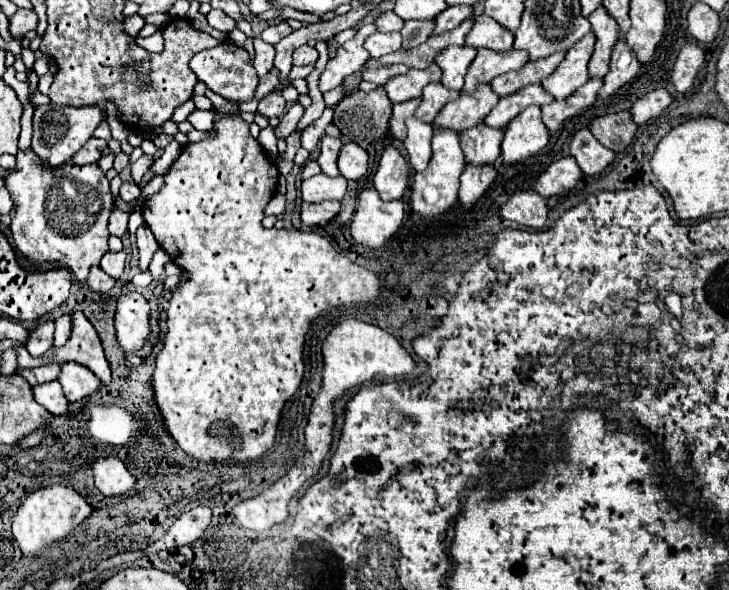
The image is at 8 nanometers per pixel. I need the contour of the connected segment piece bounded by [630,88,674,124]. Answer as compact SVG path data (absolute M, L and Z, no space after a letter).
M652 90L646 96L642 96L634 106L632 106L632 118L636 124L646 124L652 118L658 118L670 104L674 102L674 96L666 90Z

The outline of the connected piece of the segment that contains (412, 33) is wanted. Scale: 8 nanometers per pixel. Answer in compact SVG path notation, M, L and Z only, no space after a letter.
M406 22L402 28L402 48L414 48L422 44L430 34L430 26L434 26L434 22Z

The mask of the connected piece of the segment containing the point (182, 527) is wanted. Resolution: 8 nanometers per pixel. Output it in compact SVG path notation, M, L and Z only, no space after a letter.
M196 506L188 512L184 512L170 526L170 530L162 536L162 539L152 543L149 549L152 549L153 553L169 552L171 549L192 544L194 540L198 540L202 536L202 532L208 528L210 520L212 520L212 510L206 506Z

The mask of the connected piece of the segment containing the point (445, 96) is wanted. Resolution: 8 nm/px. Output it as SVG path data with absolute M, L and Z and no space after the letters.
M430 84L422 92L422 104L418 106L414 118L430 124L436 118L436 114L442 110L444 104L448 104L452 100L458 100L458 98L460 98L460 92L446 90L442 84Z

